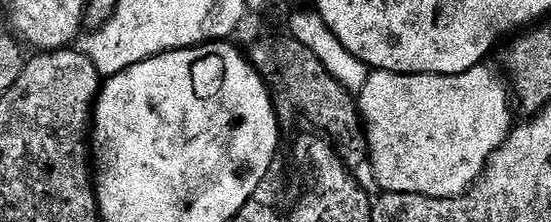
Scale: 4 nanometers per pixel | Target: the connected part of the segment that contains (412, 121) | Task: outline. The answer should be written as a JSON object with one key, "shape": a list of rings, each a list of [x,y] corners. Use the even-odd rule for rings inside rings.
{"shape":[[[478,66],[454,76],[370,71],[367,86],[359,94],[359,111],[369,139],[368,163],[373,164],[378,189],[442,200],[461,196],[476,184],[491,154],[503,146],[515,127],[515,108],[506,77],[498,69],[497,73],[485,67]]]}

